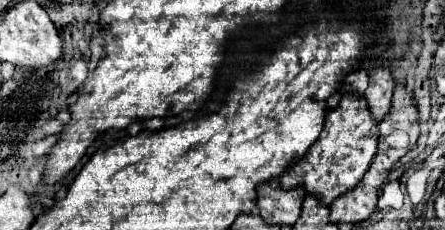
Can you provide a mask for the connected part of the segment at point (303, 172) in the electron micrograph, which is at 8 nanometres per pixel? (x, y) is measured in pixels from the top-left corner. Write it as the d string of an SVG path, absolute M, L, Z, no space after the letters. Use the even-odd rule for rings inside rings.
M344 94L338 106L326 114L324 130L320 132L318 140L308 148L306 156L300 162L296 162L290 170L286 170L280 176L280 182L288 182L290 188L302 186L306 194L330 206L338 196L356 188L356 184L372 164L376 146L378 146L378 124L372 120L364 98Z

